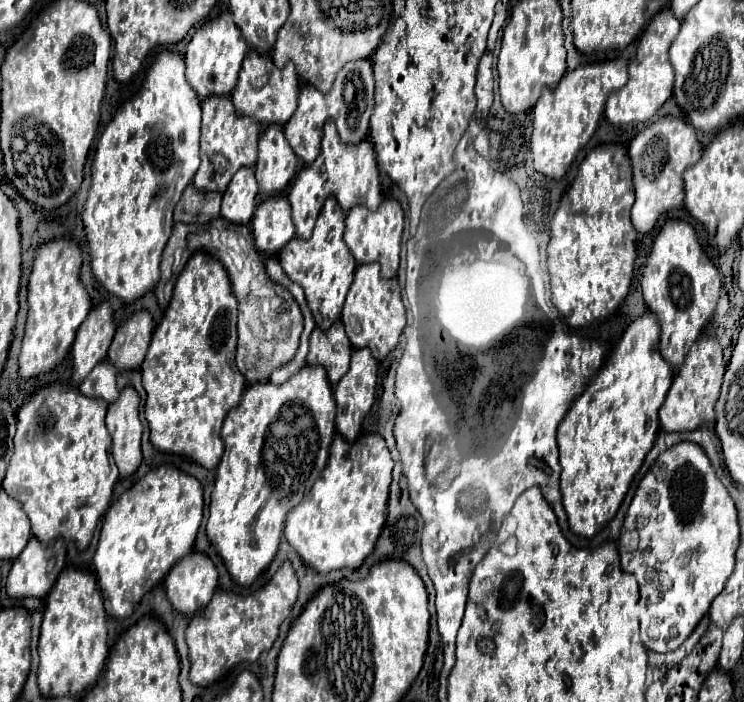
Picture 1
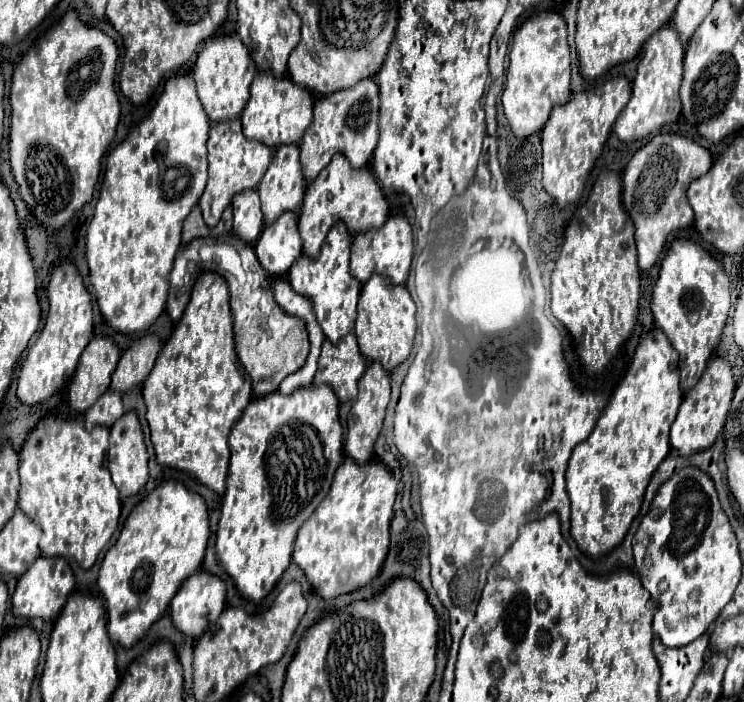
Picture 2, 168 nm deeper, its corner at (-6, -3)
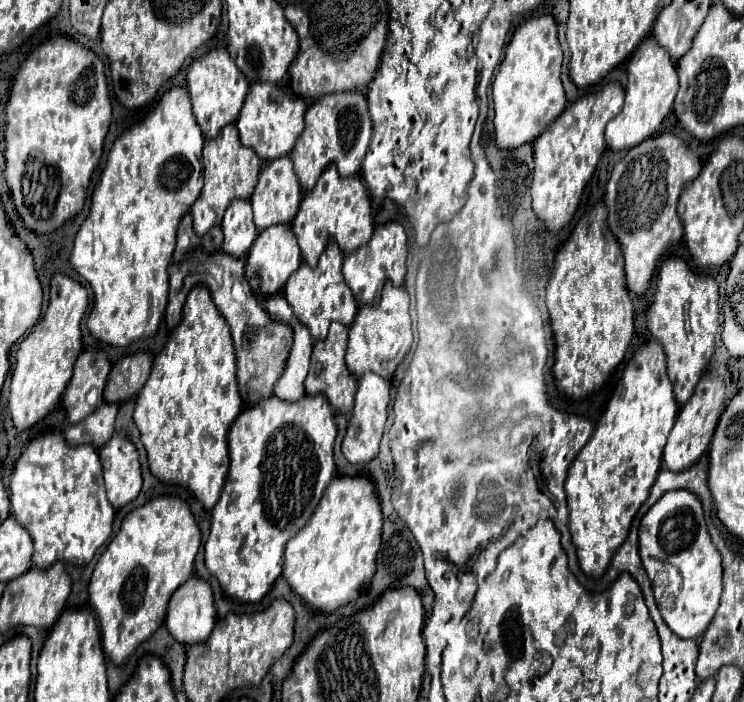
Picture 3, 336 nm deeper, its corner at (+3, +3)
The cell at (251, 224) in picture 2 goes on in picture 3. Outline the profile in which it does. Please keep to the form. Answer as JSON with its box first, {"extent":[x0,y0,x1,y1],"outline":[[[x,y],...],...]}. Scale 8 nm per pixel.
{"extent":[222,200,258,258],"outline":[[[232,200],[232,204],[224,212],[222,230],[222,250],[236,258],[244,258],[248,248],[252,246],[252,240],[258,236],[256,226],[252,222],[252,208],[248,200]]]}

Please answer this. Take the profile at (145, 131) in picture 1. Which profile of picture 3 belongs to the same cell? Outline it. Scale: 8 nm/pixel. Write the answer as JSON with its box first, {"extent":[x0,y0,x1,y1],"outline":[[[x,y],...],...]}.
{"extent":[70,86,204,348],"outline":[[[184,86],[166,90],[142,122],[114,140],[100,182],[92,194],[90,214],[76,234],[70,256],[72,268],[84,276],[94,290],[94,308],[88,318],[88,330],[94,338],[120,348],[142,336],[152,336],[158,330],[168,300],[168,266],[176,244],[176,228],[182,214],[190,210],[202,190],[202,146],[204,136],[196,124]]]}

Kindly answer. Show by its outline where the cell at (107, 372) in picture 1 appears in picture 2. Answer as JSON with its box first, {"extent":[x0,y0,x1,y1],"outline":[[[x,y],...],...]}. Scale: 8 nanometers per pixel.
{"extent":[85,390,123,428],"outline":[[[107,390],[101,396],[101,400],[97,400],[97,404],[85,412],[85,426],[111,428],[121,416],[123,416],[121,394],[117,394],[115,390]]]}

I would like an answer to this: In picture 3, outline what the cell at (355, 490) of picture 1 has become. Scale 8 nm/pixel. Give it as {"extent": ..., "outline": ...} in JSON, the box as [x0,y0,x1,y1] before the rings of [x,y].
{"extent":[282,474,382,614],"outline":[[[360,474],[336,476],[328,484],[308,524],[288,540],[282,574],[298,596],[302,596],[312,608],[328,614],[368,590],[376,572],[380,534],[382,512],[374,480]]]}

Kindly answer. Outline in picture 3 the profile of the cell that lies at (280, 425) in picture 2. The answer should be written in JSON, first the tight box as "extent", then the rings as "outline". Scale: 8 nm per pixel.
{"extent":[204,394,336,602],"outline":[[[306,394],[296,402],[286,402],[276,396],[260,400],[252,408],[244,408],[228,432],[230,470],[226,476],[220,500],[212,510],[210,536],[204,546],[206,566],[218,578],[228,598],[242,602],[260,602],[282,574],[286,542],[306,526],[318,506],[324,488],[336,476],[332,458],[336,440],[334,408],[324,394]]]}

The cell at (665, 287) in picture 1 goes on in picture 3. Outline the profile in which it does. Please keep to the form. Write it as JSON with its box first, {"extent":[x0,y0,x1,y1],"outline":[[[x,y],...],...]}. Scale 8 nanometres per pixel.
{"extent":[646,256,720,404],"outline":[[[668,256],[660,266],[654,300],[650,304],[646,320],[650,334],[662,344],[666,352],[668,378],[680,404],[684,404],[692,396],[702,372],[706,370],[714,354],[720,316],[718,300],[718,282],[712,276],[696,276],[682,258]]]}

